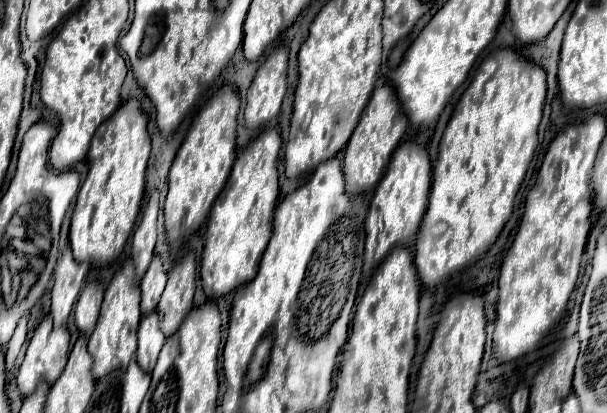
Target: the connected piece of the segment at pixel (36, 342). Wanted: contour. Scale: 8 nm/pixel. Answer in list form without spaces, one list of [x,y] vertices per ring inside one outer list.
[[[48,315],[34,331],[28,343],[26,357],[18,369],[16,385],[22,397],[28,397],[28,393],[32,393],[32,389],[36,389],[40,381],[48,381],[48,385],[52,385],[60,377],[66,365],[68,347],[60,347],[60,349],[52,347],[50,345],[52,333],[54,333],[54,325],[52,325],[52,317]]]

